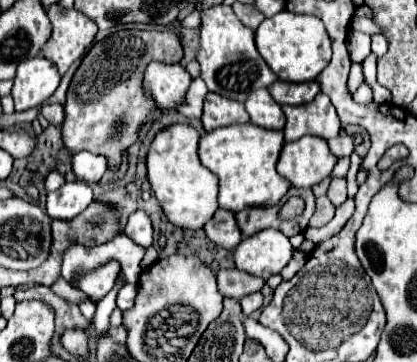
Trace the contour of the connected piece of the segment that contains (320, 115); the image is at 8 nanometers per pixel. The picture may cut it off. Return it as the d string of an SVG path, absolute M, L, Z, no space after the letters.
M319 93L315 101L307 105L285 105L283 113L287 117L285 123L285 141L297 141L305 135L317 135L323 139L331 139L339 135L339 117L329 97Z

